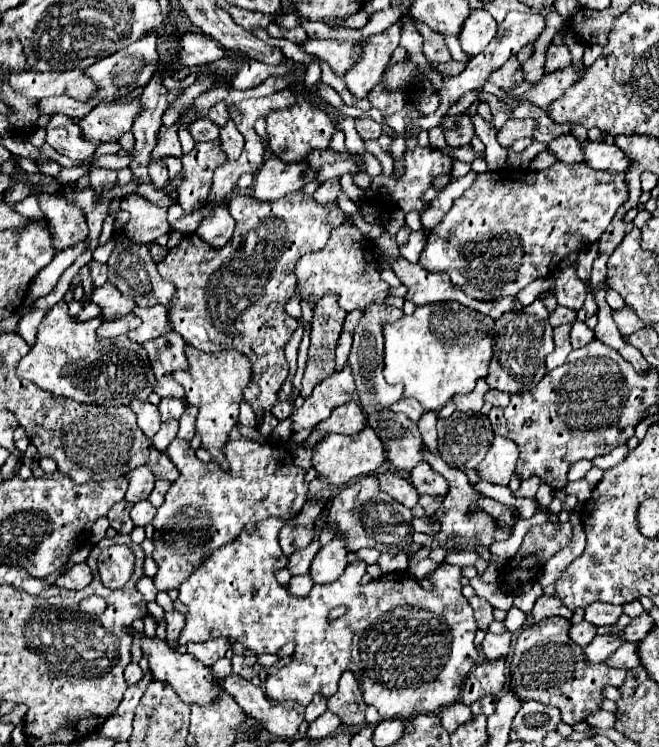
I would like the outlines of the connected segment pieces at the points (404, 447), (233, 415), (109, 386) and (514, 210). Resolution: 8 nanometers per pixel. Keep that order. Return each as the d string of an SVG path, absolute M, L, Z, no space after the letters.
M370 304L363 312L360 318L360 324L354 330L354 344L352 344L352 352L350 352L350 366L354 372L354 380L356 380L356 390L360 396L360 404L362 410L368 418L368 424L374 428L374 432L378 434L378 438L382 440L388 460L392 462L394 468L402 470L402 472L410 472L416 464L422 462L422 436L418 432L418 426L408 420L406 416L396 416L388 406L396 400L402 398L402 388L400 386L390 386L386 384L384 376L382 376L382 348L384 348L384 338L382 338L382 326L387 323L387 318L400 319L403 317L402 309L389 307L383 304Z
M186 346L186 358L190 368L186 372L174 372L174 380L182 384L186 392L186 404L198 408L196 416L196 434L202 438L202 448L212 454L212 460L222 468L228 468L228 460L224 456L224 444L228 442L230 430L238 424L240 400L242 392L250 380L250 362L244 354L236 350L222 350L216 354L208 354Z
M58 302L48 310L36 332L36 344L20 360L16 374L50 390L54 396L62 396L76 402L96 406L126 406L132 400L146 400L152 392L154 374L144 348L136 342L130 344L108 344L100 340L96 328L102 318L80 322L68 314L68 304Z
M556 162L542 172L514 168L484 172L476 176L474 184L458 200L454 200L442 222L430 230L430 242L422 250L420 264L430 272L446 272L452 284L462 288L470 298L494 300L500 296L516 296L536 278L550 276L572 250L582 250L584 246L594 244L624 200L628 200L624 174L600 172L584 162Z

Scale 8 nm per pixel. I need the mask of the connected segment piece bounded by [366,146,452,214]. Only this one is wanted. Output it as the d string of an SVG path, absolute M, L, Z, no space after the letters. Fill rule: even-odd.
M416 146L414 150L406 150L406 154L404 154L404 174L402 176L396 176L396 172L392 172L388 176L380 172L378 176L372 176L370 188L366 192L376 194L376 202L382 202L382 204L386 204L390 198L390 210L402 210L404 214L408 214L408 212L422 214L428 208L428 202L422 200L422 194L432 186L434 178L446 176L446 174L450 174L450 170L452 170L450 156L446 156L444 152L430 148L430 146L426 146L426 148Z

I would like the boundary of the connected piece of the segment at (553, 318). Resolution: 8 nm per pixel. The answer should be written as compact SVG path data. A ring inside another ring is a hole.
M558 306L554 312L550 312L550 324L556 328L556 326L562 326L562 324L572 324L576 320L576 310L570 310L570 308L564 308L564 306Z

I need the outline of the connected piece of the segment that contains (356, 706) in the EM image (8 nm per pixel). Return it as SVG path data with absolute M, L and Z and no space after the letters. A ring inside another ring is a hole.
M344 672L340 678L340 688L328 698L328 710L332 710L348 726L360 726L366 722L366 704L362 700L360 686L352 672Z

